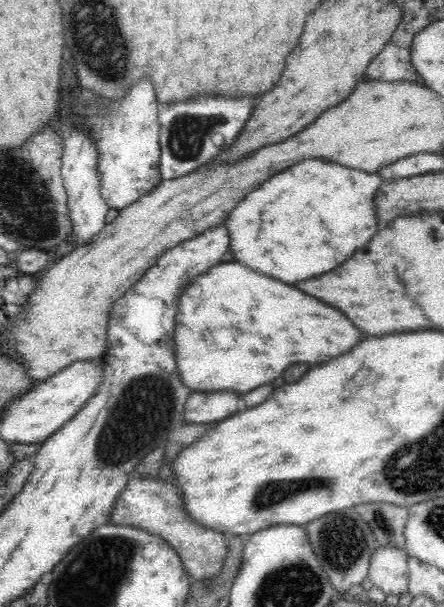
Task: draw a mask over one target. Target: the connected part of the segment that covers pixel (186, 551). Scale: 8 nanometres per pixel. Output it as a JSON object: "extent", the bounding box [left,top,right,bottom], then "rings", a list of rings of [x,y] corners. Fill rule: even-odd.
{"extent":[109,471,228,581],"rings":[[[134,471],[118,494],[109,518],[110,524],[130,525],[165,539],[177,551],[192,581],[215,579],[223,566],[228,550],[222,540],[224,533],[206,529],[189,519],[179,486],[174,483],[166,483],[159,477],[146,478]]]}

